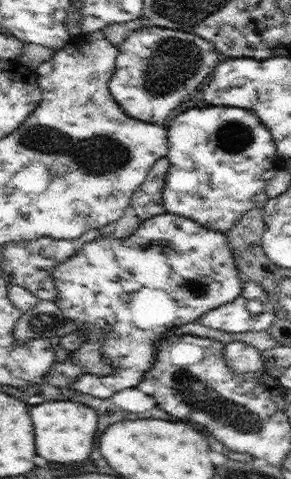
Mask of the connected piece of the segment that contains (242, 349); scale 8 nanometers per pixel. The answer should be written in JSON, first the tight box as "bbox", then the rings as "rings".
{"bbox":[224,340,265,373],"rings":[[[235,340],[225,344],[224,357],[235,373],[262,372],[265,369],[261,351],[246,342]]]}

